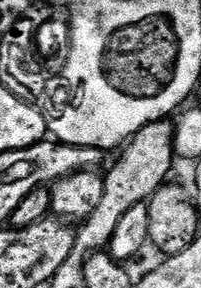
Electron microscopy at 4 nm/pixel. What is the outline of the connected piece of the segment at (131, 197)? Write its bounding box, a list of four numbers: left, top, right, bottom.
[100,120,176,216]

